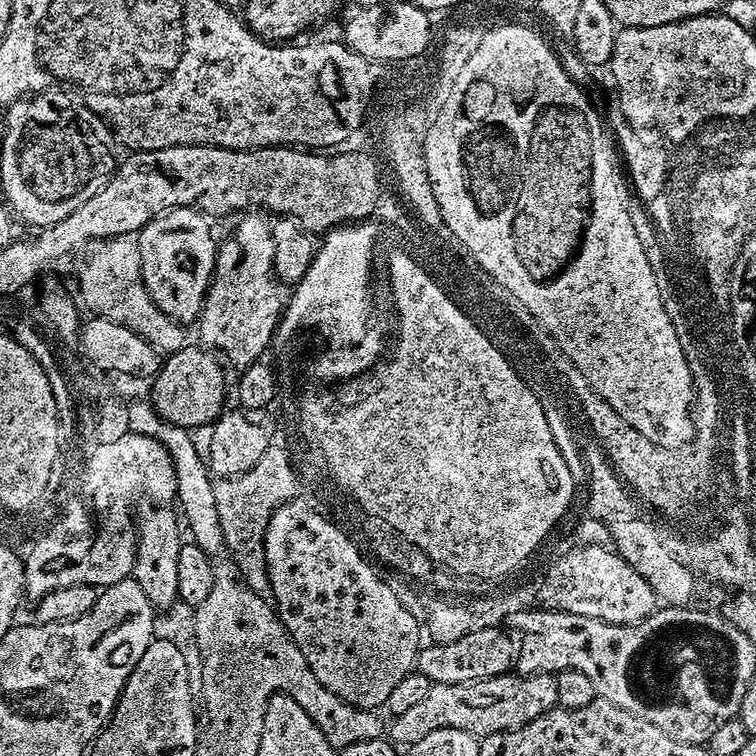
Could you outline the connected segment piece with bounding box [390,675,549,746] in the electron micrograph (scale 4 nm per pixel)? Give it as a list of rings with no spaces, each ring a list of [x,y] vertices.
[[[506,675],[499,676],[497,680],[483,680],[477,684],[462,686],[433,684],[430,694],[414,710],[409,710],[391,721],[392,744],[411,746],[422,742],[422,738],[438,730],[462,730],[477,738],[485,738],[484,736],[492,736],[495,732],[507,734],[523,728],[531,720],[537,720],[544,715],[549,707],[548,696],[544,692],[527,692],[526,689],[512,684],[512,679],[511,675]]]

